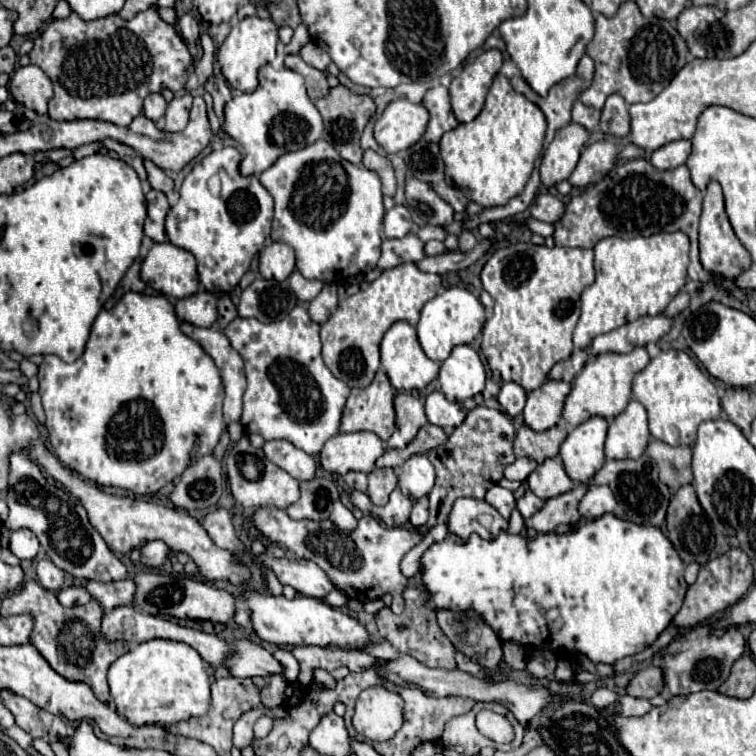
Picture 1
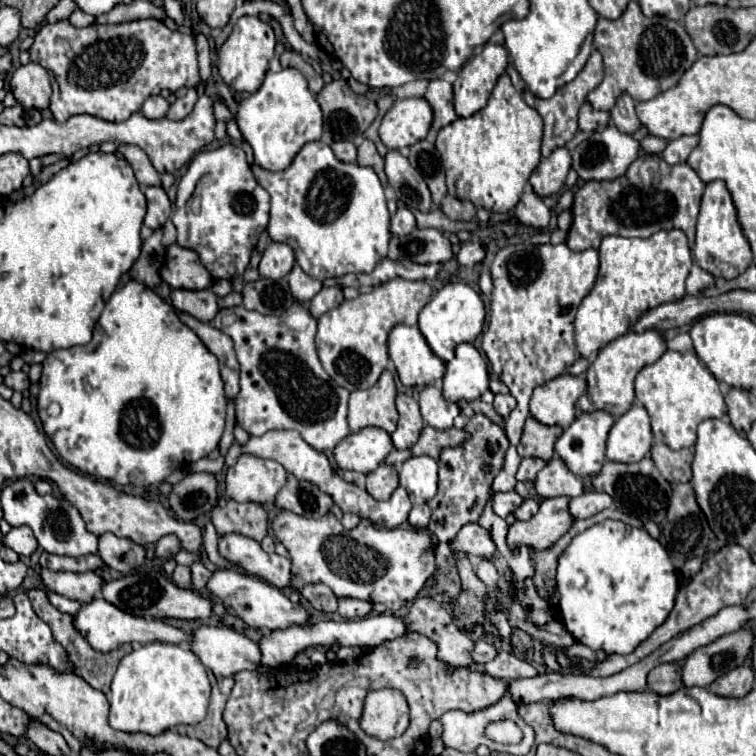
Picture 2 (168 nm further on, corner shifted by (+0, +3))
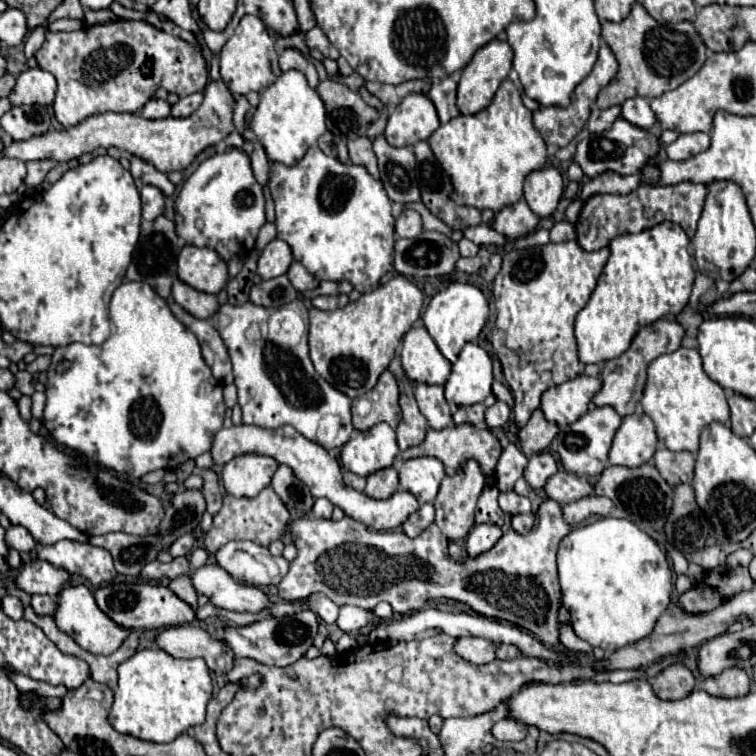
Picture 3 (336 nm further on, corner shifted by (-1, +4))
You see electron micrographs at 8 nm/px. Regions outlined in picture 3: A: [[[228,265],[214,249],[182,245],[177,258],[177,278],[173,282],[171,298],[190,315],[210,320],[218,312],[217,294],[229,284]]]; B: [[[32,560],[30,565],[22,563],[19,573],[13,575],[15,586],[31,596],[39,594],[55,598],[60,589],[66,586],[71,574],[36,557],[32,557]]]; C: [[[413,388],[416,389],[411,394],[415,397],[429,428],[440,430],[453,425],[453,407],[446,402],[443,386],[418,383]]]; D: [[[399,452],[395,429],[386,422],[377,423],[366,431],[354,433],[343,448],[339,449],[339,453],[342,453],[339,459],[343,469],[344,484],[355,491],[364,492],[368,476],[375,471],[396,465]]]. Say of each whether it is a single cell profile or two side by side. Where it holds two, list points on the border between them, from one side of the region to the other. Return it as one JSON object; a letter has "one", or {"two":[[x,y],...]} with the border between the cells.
{"A":{"two":[[177,278],[198,290],[216,294]]},"B":"one","C":"one","D":{"two":[[343,469],[351,470],[366,478]]}}

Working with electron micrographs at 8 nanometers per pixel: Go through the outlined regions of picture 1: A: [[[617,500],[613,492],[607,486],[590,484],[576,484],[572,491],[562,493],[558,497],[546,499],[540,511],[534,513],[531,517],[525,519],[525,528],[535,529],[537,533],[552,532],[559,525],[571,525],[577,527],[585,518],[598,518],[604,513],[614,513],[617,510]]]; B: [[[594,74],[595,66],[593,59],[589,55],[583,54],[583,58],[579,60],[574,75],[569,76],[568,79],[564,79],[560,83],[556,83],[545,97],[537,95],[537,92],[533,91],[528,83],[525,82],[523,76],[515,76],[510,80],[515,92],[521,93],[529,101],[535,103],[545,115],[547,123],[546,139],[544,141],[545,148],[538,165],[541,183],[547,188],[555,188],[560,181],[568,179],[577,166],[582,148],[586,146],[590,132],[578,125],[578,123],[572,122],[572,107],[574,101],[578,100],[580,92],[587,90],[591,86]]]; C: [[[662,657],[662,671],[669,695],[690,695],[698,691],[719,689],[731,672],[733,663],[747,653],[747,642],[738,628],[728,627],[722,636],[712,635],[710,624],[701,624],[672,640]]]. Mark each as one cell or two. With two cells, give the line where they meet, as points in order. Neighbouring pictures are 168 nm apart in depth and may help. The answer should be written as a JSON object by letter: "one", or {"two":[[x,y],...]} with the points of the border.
{"A":{"two":[[587,485],[584,495],[577,505],[578,512],[583,518]]},"B":{"two":[[572,122],[562,127],[554,135],[550,143],[545,146]]},"C":"one"}

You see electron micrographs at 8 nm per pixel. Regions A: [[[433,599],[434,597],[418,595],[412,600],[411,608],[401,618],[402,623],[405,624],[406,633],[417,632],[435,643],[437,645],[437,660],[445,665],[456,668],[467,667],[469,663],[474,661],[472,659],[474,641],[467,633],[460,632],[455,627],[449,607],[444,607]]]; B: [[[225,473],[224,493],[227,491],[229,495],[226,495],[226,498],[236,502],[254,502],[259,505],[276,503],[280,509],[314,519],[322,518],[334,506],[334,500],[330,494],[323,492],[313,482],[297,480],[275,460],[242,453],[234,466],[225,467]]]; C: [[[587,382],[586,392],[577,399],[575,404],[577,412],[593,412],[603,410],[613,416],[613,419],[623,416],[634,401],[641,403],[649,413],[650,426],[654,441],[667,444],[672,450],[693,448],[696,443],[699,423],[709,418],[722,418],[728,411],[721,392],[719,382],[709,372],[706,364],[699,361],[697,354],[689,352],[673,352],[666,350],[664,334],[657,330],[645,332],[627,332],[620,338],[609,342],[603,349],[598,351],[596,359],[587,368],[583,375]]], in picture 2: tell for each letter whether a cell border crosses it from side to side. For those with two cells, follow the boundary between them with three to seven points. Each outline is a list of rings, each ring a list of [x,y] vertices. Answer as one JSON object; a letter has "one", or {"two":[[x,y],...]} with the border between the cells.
{"A":"one","B":{"two":[[288,474],[286,482],[276,494],[276,502]]},"C":{"two":[[666,351],[654,361],[645,365],[635,375],[633,380],[635,399]]}}

